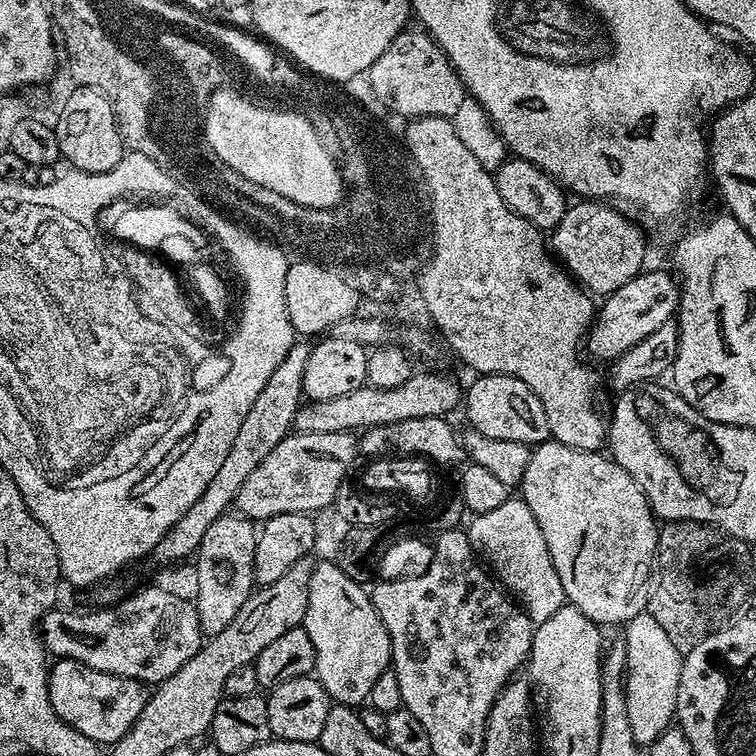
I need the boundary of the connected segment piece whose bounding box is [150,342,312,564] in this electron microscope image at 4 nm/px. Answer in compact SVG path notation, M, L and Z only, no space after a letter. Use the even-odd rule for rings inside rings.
M293 343L286 358L282 358L282 362L278 364L278 370L274 370L266 386L262 386L262 394L254 398L254 406L250 406L230 446L230 451L226 453L222 466L214 473L210 486L202 490L202 498L198 498L198 502L194 502L194 506L190 506L186 514L182 514L182 518L178 518L176 525L160 539L156 548L153 548L150 553L151 559L156 559L160 564L172 564L175 560L186 559L187 556L188 559L195 557L206 530L210 530L211 524L235 505L236 495L246 478L293 431L296 411L300 408L304 396L302 374L306 370L306 358L311 349L311 343Z

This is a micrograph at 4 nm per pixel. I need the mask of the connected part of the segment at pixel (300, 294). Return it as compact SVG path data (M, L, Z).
M312 260L289 263L286 270L286 314L290 314L293 333L300 335L301 332L304 338L319 337L334 325L349 319L355 313L352 311L356 308L358 297L357 290L349 281L338 274L328 275L320 262Z

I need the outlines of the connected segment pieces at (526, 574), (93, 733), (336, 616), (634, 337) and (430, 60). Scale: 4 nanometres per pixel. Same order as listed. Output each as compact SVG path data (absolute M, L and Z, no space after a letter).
M510 498L502 502L502 506L486 510L486 514L481 516L472 516L469 521L466 531L473 552L491 569L495 579L511 593L515 603L524 609L533 625L551 618L566 602L562 578L558 578L558 570L554 570L546 538L542 538L542 530L538 530L538 522L534 522L530 506L526 506L523 498Z
M62 659L49 667L48 693L50 706L54 706L54 714L58 714L62 722L102 746L116 744L132 729L150 695L149 689L138 680L106 674L77 660Z
M334 562L317 563L310 574L310 602L302 627L314 642L314 675L328 697L337 704L363 705L378 674L389 671L392 662L390 634L386 634L365 585L351 580Z
M656 268L638 273L626 286L618 286L610 295L603 297L593 319L592 327L586 333L586 348L600 360L617 360L630 346L650 338L658 326L669 323L677 315L680 306L680 285L677 277Z
M405 30L394 38L394 42L369 66L377 92L393 100L393 107L402 112L437 112L440 116L453 117L458 106L466 99L466 89L460 75L448 60L448 55L436 45L436 39L423 30Z

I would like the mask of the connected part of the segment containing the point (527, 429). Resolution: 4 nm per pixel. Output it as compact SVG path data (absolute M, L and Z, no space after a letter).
M483 374L475 377L476 381L472 385L467 385L466 395L462 400L463 411L468 411L468 420L473 429L481 432L486 438L502 438L510 442L522 442L529 446L535 446L544 443L549 439L548 423L546 422L546 410L542 410L542 402L534 398L534 390L526 386L513 376L486 376Z

